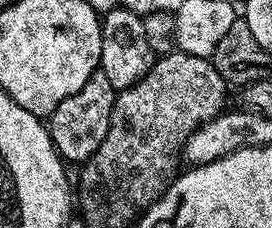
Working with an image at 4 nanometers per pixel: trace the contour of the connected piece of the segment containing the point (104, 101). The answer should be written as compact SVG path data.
M99 68L92 76L88 76L88 84L84 84L80 92L68 96L68 100L61 102L56 112L50 114L50 139L54 142L54 148L59 156L67 163L84 164L93 156L96 148L100 148L104 136L108 136L115 93L108 76L104 76L104 72Z

